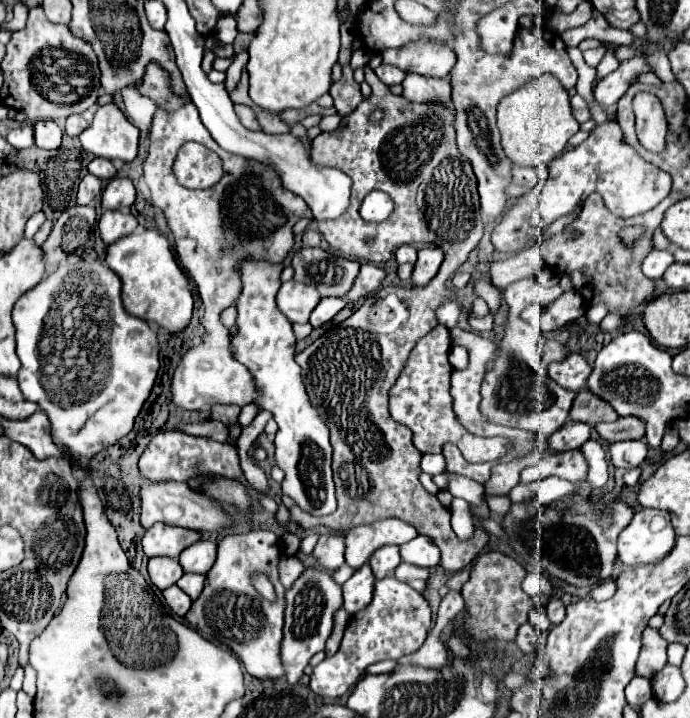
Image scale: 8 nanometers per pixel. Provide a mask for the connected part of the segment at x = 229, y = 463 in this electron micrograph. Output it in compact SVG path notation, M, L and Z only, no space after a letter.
M185 432L155 434L139 458L139 470L141 470L141 476L155 480L155 482L161 482L161 480L187 482L189 478L197 478L205 472L221 474L231 480L237 480L243 476L237 450L231 444L223 444L213 438L203 438L203 436L189 436Z

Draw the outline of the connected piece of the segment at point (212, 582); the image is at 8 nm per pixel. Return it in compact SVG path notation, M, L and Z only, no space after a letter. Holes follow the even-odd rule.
M251 530L247 534L231 534L217 542L217 560L207 572L205 590L193 602L185 614L189 626L207 636L209 640L227 644L243 662L245 670L253 678L279 678L283 666L279 658L279 646L283 638L283 612L285 612L285 588L279 582L277 564L283 556L281 538L269 530ZM253 570L265 570L275 586L277 602L265 602L251 586L249 578Z

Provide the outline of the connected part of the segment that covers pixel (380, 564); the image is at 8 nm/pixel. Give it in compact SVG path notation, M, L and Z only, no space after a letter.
M385 546L385 548L377 550L377 554L373 554L369 564L371 564L375 578L385 578L385 576L393 574L393 570L401 564L399 548L397 546Z

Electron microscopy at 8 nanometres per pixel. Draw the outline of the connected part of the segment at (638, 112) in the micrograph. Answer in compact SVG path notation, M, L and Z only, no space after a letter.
M639 92L633 98L633 112L641 146L645 146L653 154L665 152L667 118L661 100L651 92Z

